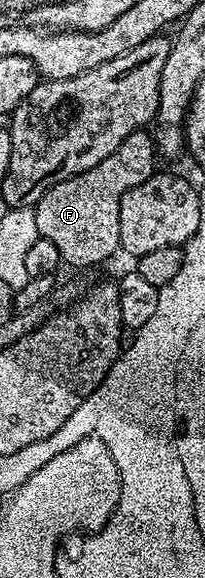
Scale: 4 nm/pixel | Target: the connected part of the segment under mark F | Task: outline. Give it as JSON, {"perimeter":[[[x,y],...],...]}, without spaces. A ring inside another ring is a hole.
{"perimeter":[[[140,130],[129,134],[109,158],[97,162],[89,170],[77,174],[60,184],[54,184],[33,205],[40,237],[57,246],[60,261],[75,268],[91,268],[103,264],[114,252],[120,251],[121,198],[133,186],[154,176],[157,171],[157,144],[150,131]]]}

